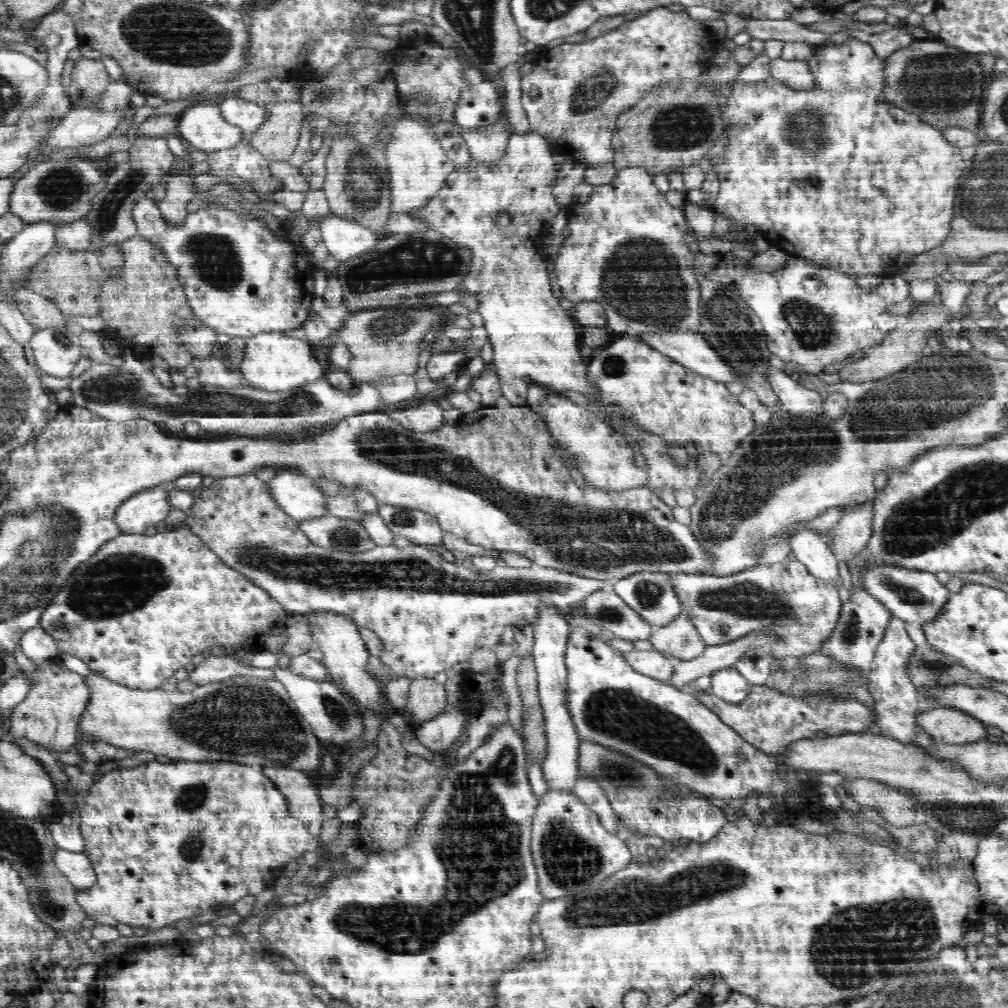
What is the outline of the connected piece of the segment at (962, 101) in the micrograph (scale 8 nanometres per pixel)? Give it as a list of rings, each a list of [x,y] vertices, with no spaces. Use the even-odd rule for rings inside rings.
[[[941,40],[915,41],[890,54],[884,66],[885,100],[916,114],[919,120],[943,132],[948,127],[972,128],[980,122],[984,74],[976,56],[947,46]]]

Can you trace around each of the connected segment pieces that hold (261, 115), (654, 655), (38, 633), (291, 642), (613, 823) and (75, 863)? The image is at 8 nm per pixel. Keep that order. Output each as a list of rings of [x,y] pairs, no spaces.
[[[234,94],[220,100],[218,104],[226,123],[240,127],[242,134],[246,137],[249,137],[254,131],[258,131],[268,118],[264,107],[234,97]]]
[[[656,649],[637,650],[624,654],[625,660],[635,672],[666,681],[674,674],[675,662],[668,655],[657,652]]]
[[[29,628],[20,639],[20,648],[33,662],[42,662],[57,658],[57,642],[43,628]]]
[[[289,614],[286,634],[288,639],[282,646],[279,656],[294,657],[312,650],[312,645],[315,641],[313,640],[311,624],[306,614]]]
[[[579,773],[573,792],[600,817],[600,821],[606,829],[617,834],[620,821],[618,821],[616,813],[612,810],[606,793],[602,791],[602,787],[598,787],[594,778]]]
[[[56,848],[53,857],[58,870],[66,875],[76,889],[90,888],[96,884],[96,873],[92,863],[83,852],[70,852]]]

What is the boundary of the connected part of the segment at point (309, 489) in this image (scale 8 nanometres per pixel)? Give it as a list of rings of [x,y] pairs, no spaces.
[[[285,468],[267,480],[278,507],[296,521],[325,517],[326,494],[310,477],[297,469]]]

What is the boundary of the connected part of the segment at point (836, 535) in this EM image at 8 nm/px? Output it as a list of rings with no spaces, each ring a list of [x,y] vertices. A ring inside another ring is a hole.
[[[871,502],[845,508],[842,519],[830,531],[830,547],[838,561],[850,561],[864,550],[872,538],[872,518]]]

